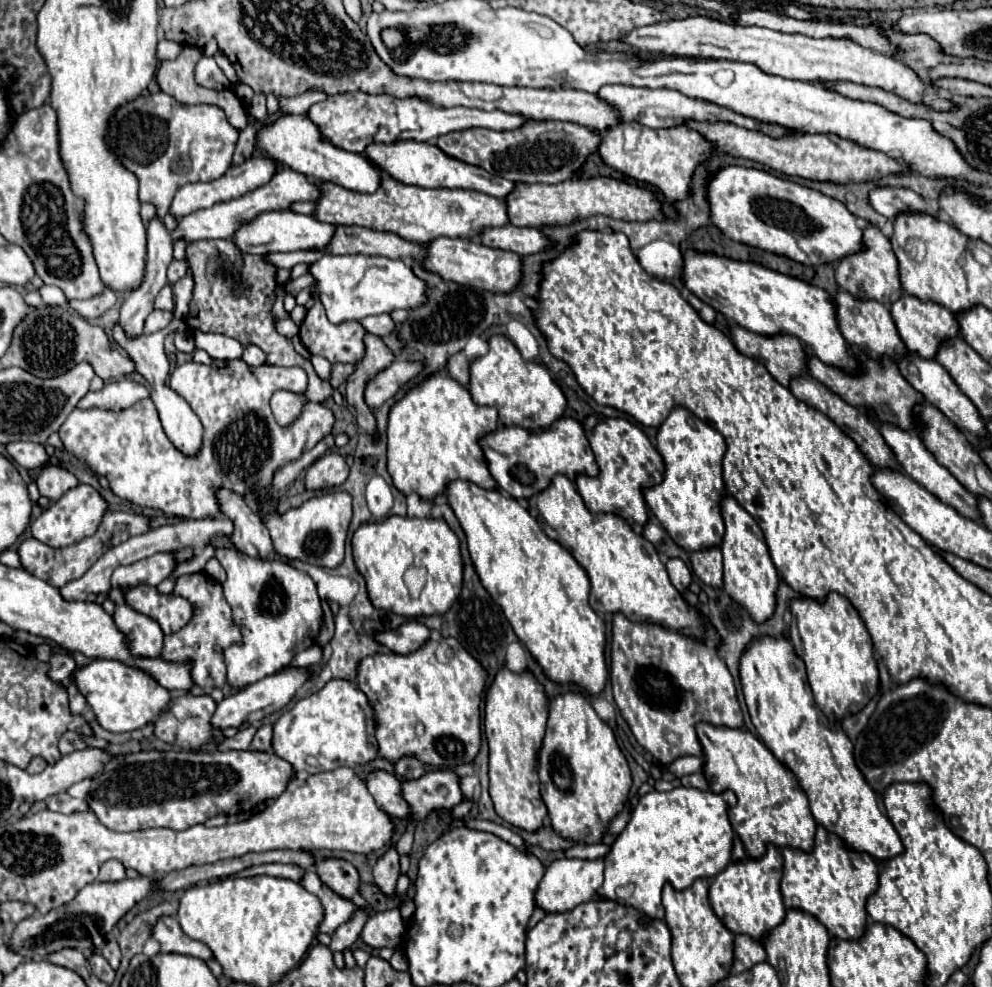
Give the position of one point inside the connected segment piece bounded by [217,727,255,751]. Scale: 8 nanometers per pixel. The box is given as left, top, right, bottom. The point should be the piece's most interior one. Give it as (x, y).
(242, 740)

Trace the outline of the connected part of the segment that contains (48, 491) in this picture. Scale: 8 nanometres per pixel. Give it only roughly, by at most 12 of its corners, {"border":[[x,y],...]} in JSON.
{"border":[[61,467],[43,469],[35,479],[39,493],[59,501],[77,485]]}

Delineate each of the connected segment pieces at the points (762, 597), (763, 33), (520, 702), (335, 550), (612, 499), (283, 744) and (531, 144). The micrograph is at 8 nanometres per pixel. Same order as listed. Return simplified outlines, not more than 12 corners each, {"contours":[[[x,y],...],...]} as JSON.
{"contours":[[[721,499],[723,589],[753,619],[775,609],[779,573],[763,531]],[[711,17],[623,35],[649,53],[731,59],[799,81],[853,81],[949,111],[949,95],[849,39]],[[501,667],[485,695],[489,793],[513,827],[547,807],[537,753],[547,695]],[[351,495],[311,497],[265,523],[279,555],[343,561]],[[589,415],[599,465],[575,479],[591,513],[647,523],[663,459],[627,419]],[[333,679],[273,725],[271,749],[313,774],[377,757],[373,711]],[[577,123],[453,131],[447,155],[517,181],[561,183],[597,151]]]}

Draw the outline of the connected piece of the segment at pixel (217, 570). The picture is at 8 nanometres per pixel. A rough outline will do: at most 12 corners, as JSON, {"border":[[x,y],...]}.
{"border":[[209,559],[205,565],[215,581],[223,583],[225,571],[217,559]]}

